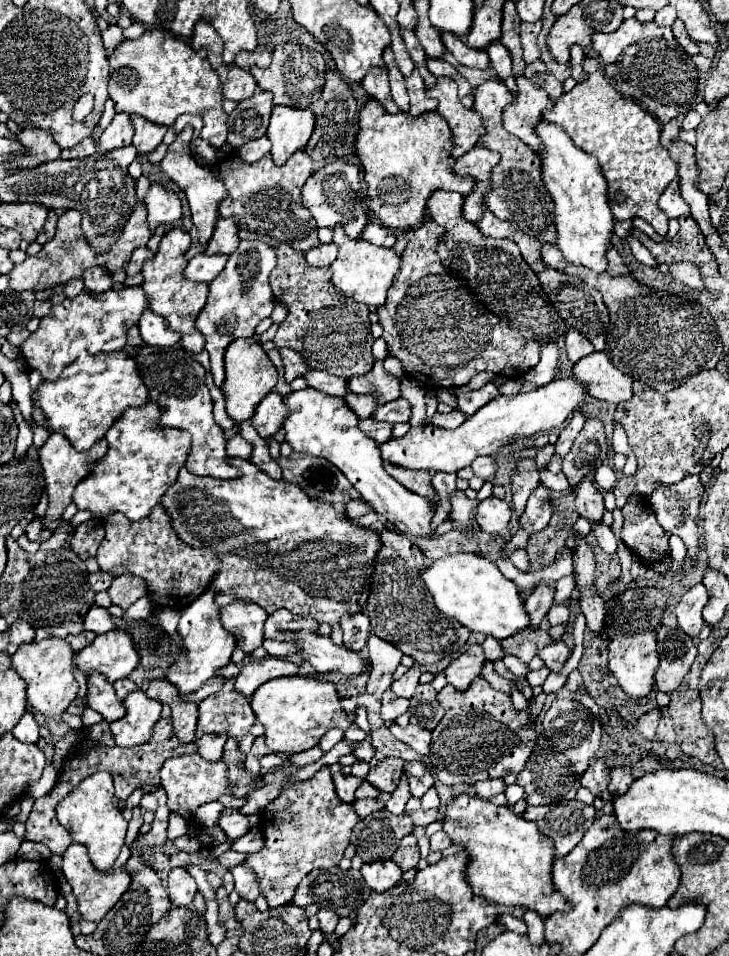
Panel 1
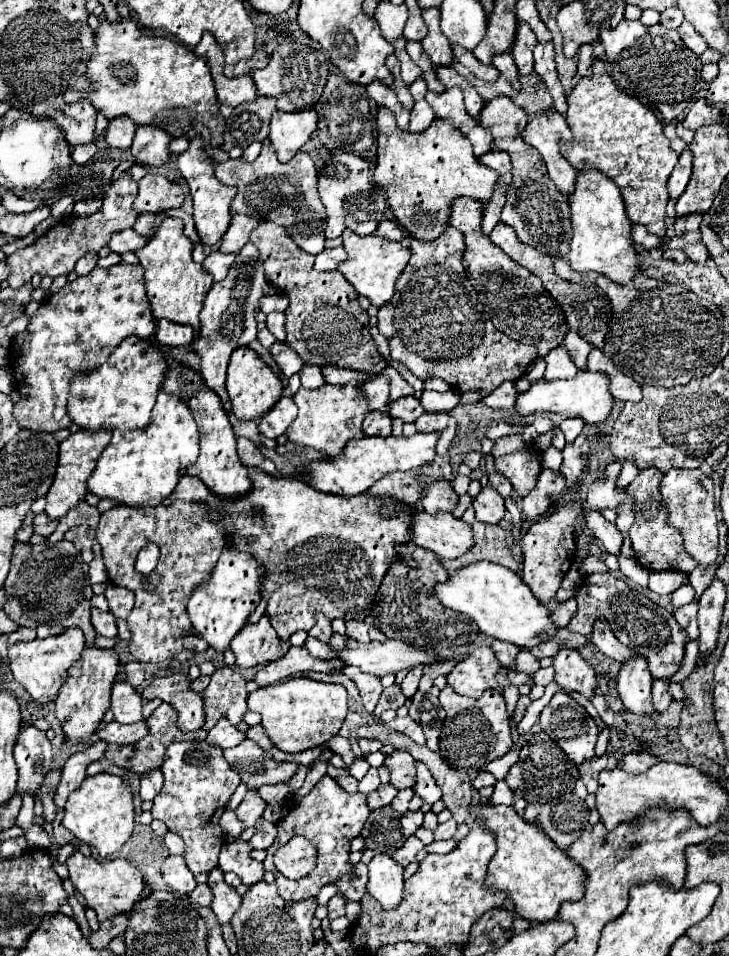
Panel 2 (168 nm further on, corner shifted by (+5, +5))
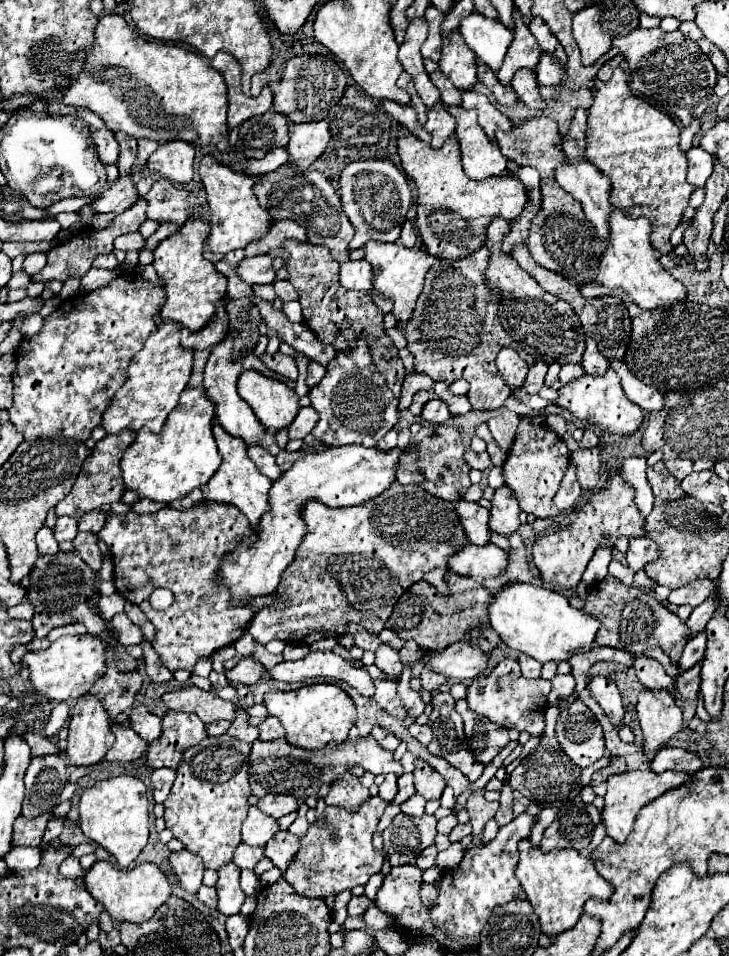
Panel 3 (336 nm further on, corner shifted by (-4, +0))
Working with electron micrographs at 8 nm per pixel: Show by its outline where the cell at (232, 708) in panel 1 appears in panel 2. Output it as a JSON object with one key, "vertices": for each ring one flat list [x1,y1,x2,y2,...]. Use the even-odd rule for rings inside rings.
{"vertices":[[229,666,217,668,213,672,211,684,203,696,207,712,207,722,203,724,205,730,211,730,221,718,227,718,237,726,247,712,247,682]]}

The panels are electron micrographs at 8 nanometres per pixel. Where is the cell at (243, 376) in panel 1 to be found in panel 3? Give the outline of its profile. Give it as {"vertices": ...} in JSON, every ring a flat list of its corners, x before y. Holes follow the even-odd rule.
{"vertices":[[248,369,238,377,238,395,250,405,258,421,270,429,280,431,294,421,298,413,298,395,284,383]]}

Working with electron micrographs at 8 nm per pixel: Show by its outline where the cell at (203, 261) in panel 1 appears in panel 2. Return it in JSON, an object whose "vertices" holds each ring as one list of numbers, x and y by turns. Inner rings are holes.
{"vertices":[[213,252,213,254,209,254,209,256,205,258,203,268,205,268,207,272,211,272,211,276,213,276,215,282,219,282,221,278,225,278,225,274,229,272,229,266,233,266,235,258,237,258,237,254]]}

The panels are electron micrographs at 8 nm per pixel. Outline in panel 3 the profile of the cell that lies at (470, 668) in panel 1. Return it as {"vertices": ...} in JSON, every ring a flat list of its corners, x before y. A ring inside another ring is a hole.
{"vertices":[[504,659,500,661,490,675,476,677,468,685,466,701,472,711,476,711,482,717,488,717,490,721,502,725,502,727,514,727,518,731,528,731,530,735,540,735,544,731,544,711,548,707,546,695,550,693,550,681,548,679,526,679,520,673,516,659]]}

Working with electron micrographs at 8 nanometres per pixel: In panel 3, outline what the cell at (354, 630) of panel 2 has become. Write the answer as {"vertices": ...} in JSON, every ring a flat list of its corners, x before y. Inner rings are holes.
{"vertices":[[380,643,380,647,376,649,376,667,380,667,384,673,392,675,394,679,400,679,400,659,398,659,398,651,392,649,386,643]]}

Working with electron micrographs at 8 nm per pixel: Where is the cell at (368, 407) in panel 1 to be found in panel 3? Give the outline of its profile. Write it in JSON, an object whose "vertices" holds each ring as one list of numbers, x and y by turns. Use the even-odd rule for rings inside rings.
{"vertices":[[408,373,406,379,404,379,404,385,402,385,402,395,400,395,400,403,398,403,398,411,404,411,410,407,412,403,412,395,414,391,420,391,420,389,432,389,434,387,434,381,422,373]]}

